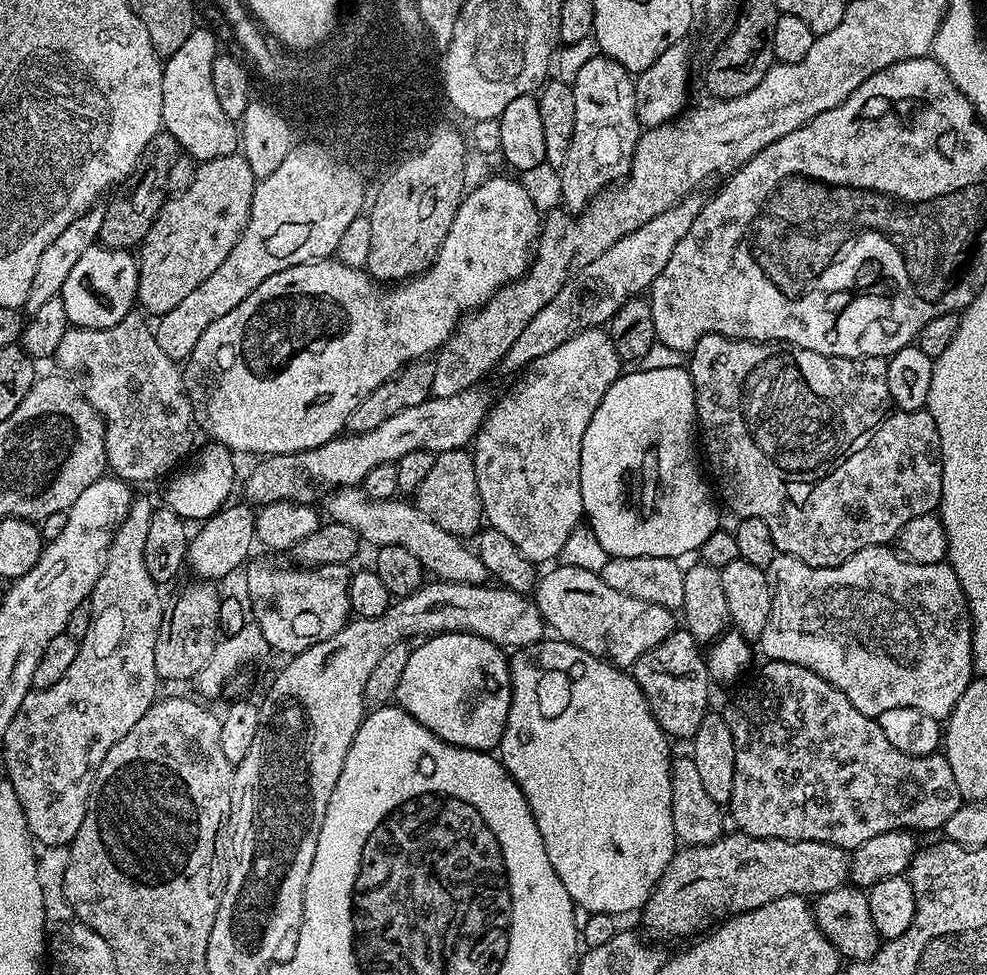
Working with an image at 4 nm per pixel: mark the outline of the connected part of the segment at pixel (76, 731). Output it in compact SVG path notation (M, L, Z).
M137 495L133 499L126 518L116 525L116 532L112 535L107 554L104 555L104 569L90 597L92 617L90 618L89 629L86 636L79 641L79 648L74 662L71 663L65 676L59 679L54 686L50 686L48 689L30 691L26 694L26 698L22 698L22 706L18 706L18 714L14 714L14 722L10 722L10 727L6 730L6 738L2 741L5 768L3 768L3 771L6 773L9 782L14 786L14 794L18 794L18 802L24 811L24 817L28 823L28 830L32 833L33 841L45 849L71 845L72 839L78 834L78 826L82 826L82 818L86 818L88 801L92 798L92 787L96 781L98 766L102 766L102 758L106 758L110 746L114 746L122 737L130 734L134 722L138 722L138 718L142 718L142 714L146 714L146 710L150 710L150 706L155 704L158 699L158 693L156 693L158 677L154 666L154 646L158 638L160 623L164 620L166 604L160 601L161 585L156 584L154 578L150 578L150 570L146 568L146 534L150 527L150 518L153 511L154 504L151 504L146 497Z

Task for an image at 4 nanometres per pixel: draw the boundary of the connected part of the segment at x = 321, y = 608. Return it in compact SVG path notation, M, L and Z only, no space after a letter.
M255 560L243 573L244 584L248 587L246 604L251 619L261 627L262 640L267 647L287 654L305 652L310 646L338 634L348 623L352 612L348 593L352 581L349 565L275 568L268 560Z

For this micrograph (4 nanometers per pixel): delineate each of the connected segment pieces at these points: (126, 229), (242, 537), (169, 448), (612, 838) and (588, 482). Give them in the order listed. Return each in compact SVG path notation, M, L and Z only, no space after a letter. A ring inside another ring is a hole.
M161 130L146 142L146 150L142 150L140 161L136 168L128 175L127 180L119 185L111 193L112 201L103 205L104 217L102 218L102 230L99 243L106 248L135 249L146 238L154 218L160 213L160 207L164 205L166 193L169 191L167 179L170 168L174 166L182 149L174 134Z
M229 503L195 529L188 542L187 567L192 567L193 577L204 582L220 582L223 576L231 574L235 568L243 569L246 561L253 555L252 544L256 540L257 509L251 503ZM249 555L249 556L248 556ZM248 556L248 557L247 557ZM245 559L245 560L244 560Z
M133 314L126 318L122 318L122 322L118 322L118 326L110 326L109 328L81 328L79 326L69 326L65 330L65 333L62 334L62 340L58 343L58 348L54 357L55 363L60 363L59 371L61 373L76 374L72 372L81 372L81 374L84 375L84 380L82 379L84 397L90 402L90 406L94 406L96 413L104 419L106 458L108 459L108 468L110 469L111 475L121 480L129 481L133 485L140 484L143 480L156 480L159 476L165 475L164 477L167 477L169 473L181 463L179 460L182 459L184 455L187 457L189 453L193 451L192 428L194 432L194 413L190 398L187 392L184 391L184 374L181 365L177 363L177 361L171 360L171 358L162 351L162 346L158 346L158 342L156 341L155 331L150 327L150 324L147 324L147 322L143 320L145 317L143 315L140 315L140 317L139 315L140 314Z
M545 638L537 644L517 648L511 653L508 669L512 679L512 701L508 721L500 739L498 759L513 782L522 790L534 814L534 822L538 826L538 832L542 834L542 846L546 846L546 856L550 858L550 866L554 866L554 874L562 878L562 886L566 886L566 894L570 894L573 905L585 913L605 912L619 917L620 912L632 912L635 908L636 911L643 909L658 878L662 878L666 866L678 851L678 841L674 834L674 814L670 802L670 778L674 759L673 753L668 753L670 737L664 733L662 726L658 726L634 677L625 669L617 668L615 664L601 660L600 657L570 642L559 638Z
M687 367L646 369L636 370L636 372L625 371L610 386L610 390L606 390L606 398L602 398L598 410L594 410L594 414L590 418L590 426L586 426L586 438L582 438L580 481L582 482L582 506L584 507L587 527L591 528L594 538L598 538L598 543L602 546L602 550L606 550L608 557L683 558L682 556L686 555L687 552L699 553L700 547L706 542L706 538L710 538L710 534L718 531L721 527L721 509L718 507L717 497L714 495L709 481L707 479L704 481L700 477L700 464L696 461L696 452L698 456L697 440L696 391L694 390L692 375L688 372Z

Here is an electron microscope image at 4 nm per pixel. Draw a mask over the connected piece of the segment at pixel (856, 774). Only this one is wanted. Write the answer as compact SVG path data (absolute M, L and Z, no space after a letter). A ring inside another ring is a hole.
M781 660L763 661L764 665L760 668L760 673L745 686L744 692L740 692L728 704L728 709L723 709L723 716L730 726L730 734L734 734L734 790L730 794L726 808L730 813L730 820L732 820L739 831L745 832L747 836L754 838L770 838L771 840L813 840L814 842L826 842L833 844L845 850L851 850L862 846L866 842L870 842L870 838L875 838L877 834L883 832L898 832L901 830L915 830L917 833L928 832L931 828L936 830L943 829L946 818L950 818L950 814L954 814L954 810L958 810L961 806L960 791L958 790L958 782L954 782L954 773L950 770L950 762L943 756L943 754L933 754L931 756L911 756L910 754L902 754L902 750L898 750L898 746L894 746L890 742L890 738L886 738L886 734L882 734L879 723L873 717L862 714L862 710L854 710L854 702L850 702L850 698L846 698L846 694L842 694L834 686L830 686L830 682L826 682L822 678L818 678L818 674L814 674L810 670L806 670L806 666L798 666L794 662L782 662Z

